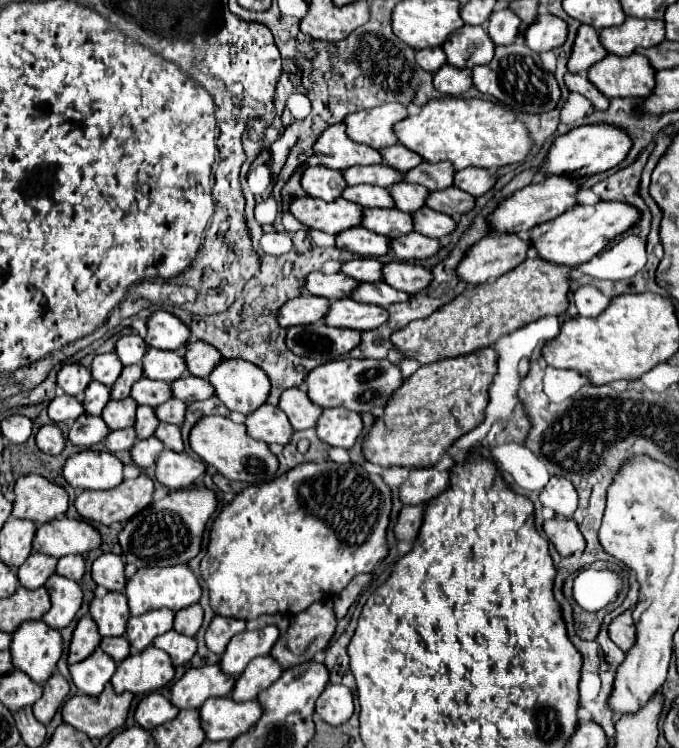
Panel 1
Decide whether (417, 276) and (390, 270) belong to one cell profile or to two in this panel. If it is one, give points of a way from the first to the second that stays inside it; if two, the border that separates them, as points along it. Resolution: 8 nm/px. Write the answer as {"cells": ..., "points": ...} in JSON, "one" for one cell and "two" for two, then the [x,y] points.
{"cells":"one","points":[[393,270]]}

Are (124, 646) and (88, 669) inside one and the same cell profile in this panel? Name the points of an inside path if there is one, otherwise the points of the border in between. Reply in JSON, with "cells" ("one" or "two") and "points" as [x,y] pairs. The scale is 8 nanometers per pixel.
{"cells":"two","points":[[99,648],[102,651],[104,651],[104,653],[110,655],[110,657],[112,657],[112,659],[114,659],[114,661],[117,664]]}

